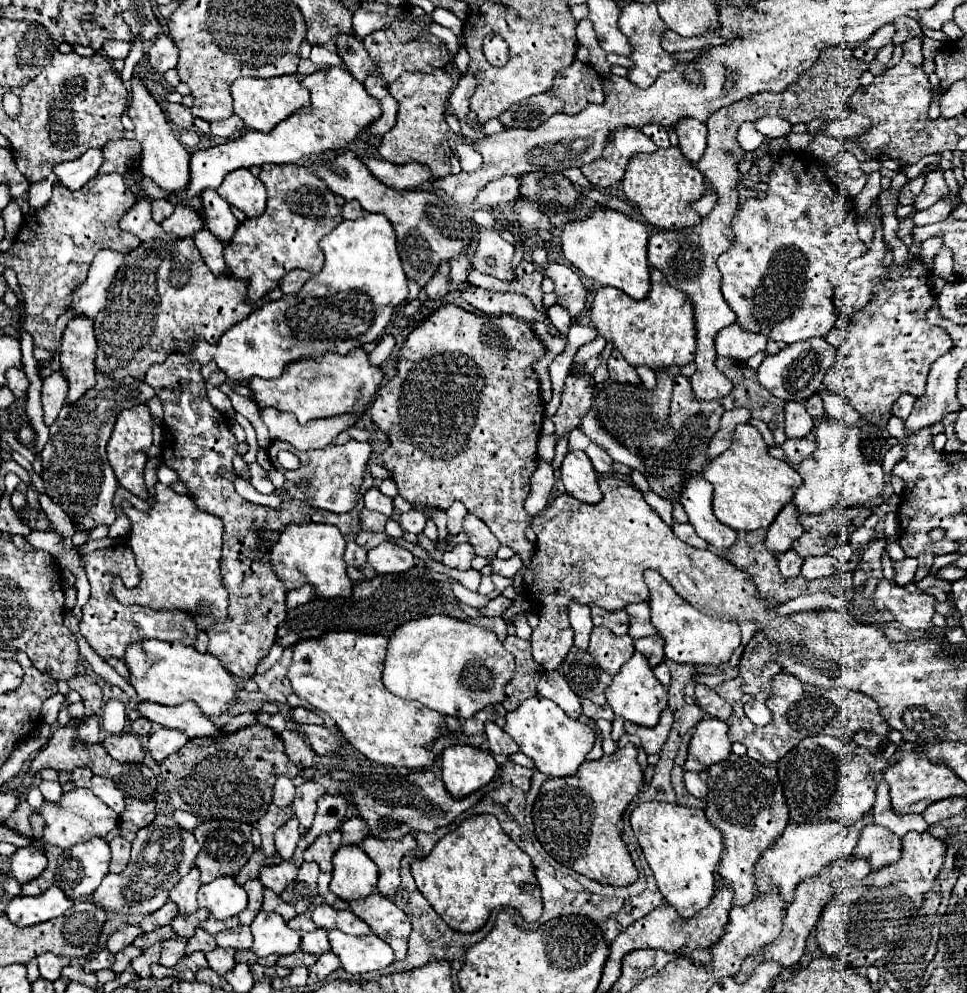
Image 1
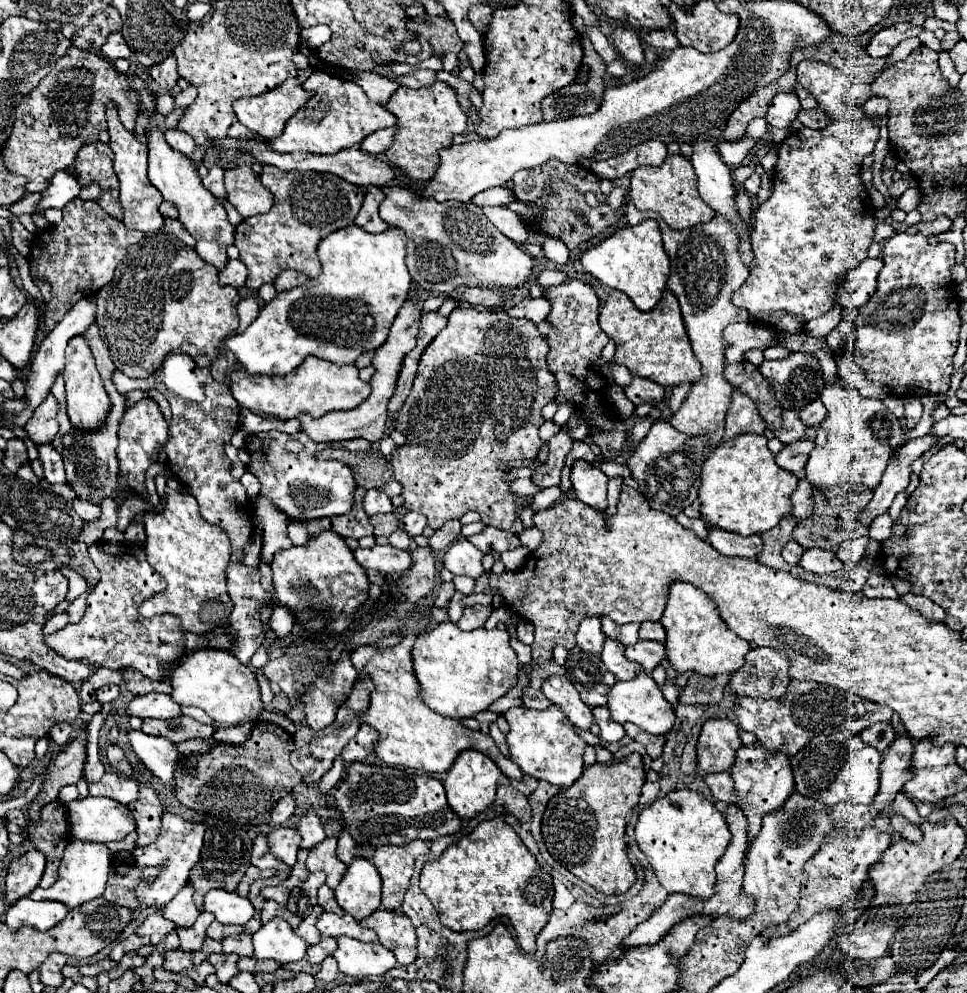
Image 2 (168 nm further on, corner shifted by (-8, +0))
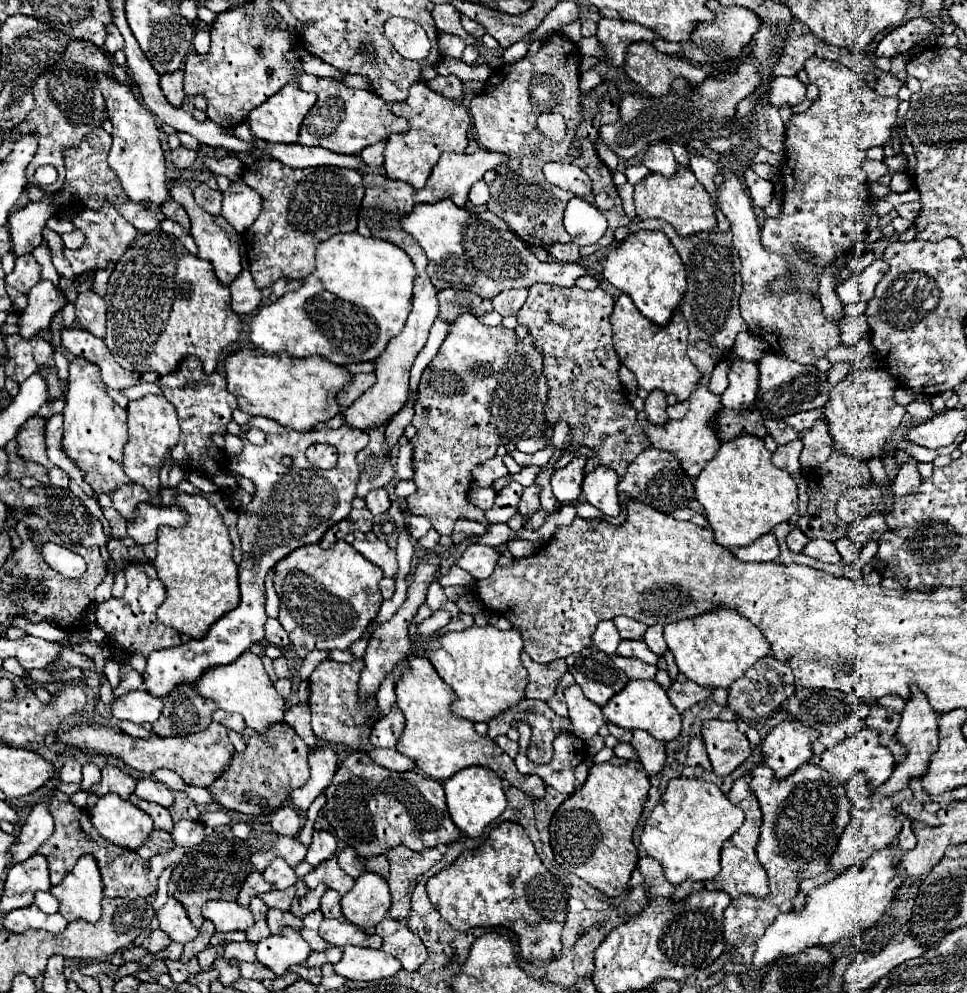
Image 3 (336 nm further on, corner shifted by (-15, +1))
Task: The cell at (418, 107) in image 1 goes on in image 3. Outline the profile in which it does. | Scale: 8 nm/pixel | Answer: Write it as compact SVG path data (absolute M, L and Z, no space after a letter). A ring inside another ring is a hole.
M414 84L408 98L404 102L394 102L390 108L396 116L408 120L410 132L404 136L392 136L392 140L386 142L384 170L388 180L400 180L414 188L422 188L442 152L462 154L466 150L470 128L470 116L466 108L436 94L426 84Z

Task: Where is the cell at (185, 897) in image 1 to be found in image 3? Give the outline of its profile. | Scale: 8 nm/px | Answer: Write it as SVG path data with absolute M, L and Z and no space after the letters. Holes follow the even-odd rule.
M168 898L168 902L156 912L156 916L158 916L158 922L160 922L158 928L162 932L166 932L172 942L186 944L186 942L194 940L194 936L198 934L198 930L192 928L192 922L184 914L184 908L178 900Z

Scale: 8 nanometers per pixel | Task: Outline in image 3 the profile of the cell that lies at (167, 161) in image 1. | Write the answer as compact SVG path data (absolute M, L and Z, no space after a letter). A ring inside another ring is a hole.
M168 182L170 186L170 196L186 210L186 214L190 216L190 222L192 222L192 238L198 246L198 258L202 260L208 260L214 268L214 274L216 278L220 280L220 284L228 286L232 284L232 280L242 272L242 264L238 260L238 244L236 244L236 230L220 216L220 218L212 218L208 212L204 212L200 206L196 206L194 202L194 194L190 190L190 186L186 182Z

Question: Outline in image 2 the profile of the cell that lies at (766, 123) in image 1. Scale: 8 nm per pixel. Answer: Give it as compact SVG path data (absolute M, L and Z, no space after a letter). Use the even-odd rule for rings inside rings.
M753 119L753 121L747 125L745 135L751 135L751 137L761 137L765 131L767 131L767 121L765 121L765 119Z

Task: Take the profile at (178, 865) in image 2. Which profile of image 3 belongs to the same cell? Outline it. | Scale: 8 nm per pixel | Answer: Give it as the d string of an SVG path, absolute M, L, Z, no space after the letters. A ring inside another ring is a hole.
M178 820L172 830L172 838L180 846L194 846L204 840L204 824L196 820Z

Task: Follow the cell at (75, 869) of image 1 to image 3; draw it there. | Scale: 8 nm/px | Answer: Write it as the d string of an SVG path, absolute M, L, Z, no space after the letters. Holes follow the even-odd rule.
M82 856L76 866L64 876L58 886L50 888L50 894L60 902L60 914L66 920L100 920L102 908L102 880L92 856Z

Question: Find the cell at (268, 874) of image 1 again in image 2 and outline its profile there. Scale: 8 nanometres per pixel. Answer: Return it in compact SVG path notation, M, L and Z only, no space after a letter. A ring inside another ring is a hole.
M285 879L285 881L283 881L283 883L279 883L279 885L263 887L263 889L261 889L261 895L263 895L265 899L275 899L275 901L279 901L279 905L285 905L285 903L287 903L289 893L291 893L289 879Z

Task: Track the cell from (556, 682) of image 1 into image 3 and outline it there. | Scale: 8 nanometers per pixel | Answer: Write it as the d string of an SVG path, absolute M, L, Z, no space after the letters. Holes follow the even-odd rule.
M572 684L566 688L564 698L568 702L570 720L572 720L572 734L584 742L594 738L598 734L598 728L606 722L602 708L594 702L590 702L578 684Z

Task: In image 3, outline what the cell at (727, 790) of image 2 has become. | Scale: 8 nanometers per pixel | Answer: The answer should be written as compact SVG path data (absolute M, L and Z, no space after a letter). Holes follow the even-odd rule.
M812 760L802 764L788 780L778 780L772 768L760 764L752 770L750 788L760 802L764 818L756 852L768 872L770 892L764 898L738 896L724 912L724 940L730 946L730 964L726 968L736 974L744 974L752 966L756 940L764 934L768 924L772 924L776 914L794 908L792 900L798 894L800 882L828 870L828 860L850 820L850 796L846 786Z

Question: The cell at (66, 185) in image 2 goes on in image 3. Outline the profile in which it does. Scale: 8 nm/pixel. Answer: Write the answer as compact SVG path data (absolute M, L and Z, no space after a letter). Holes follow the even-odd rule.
M46 194L40 202L28 204L24 210L14 210L8 216L10 224L10 242L16 256L30 254L42 240L42 228L46 220L56 212L54 196Z

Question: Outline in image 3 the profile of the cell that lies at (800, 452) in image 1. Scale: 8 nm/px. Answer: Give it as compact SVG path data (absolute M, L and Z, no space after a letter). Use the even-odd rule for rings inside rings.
M794 440L794 442L788 442L784 446L778 446L776 452L772 454L772 464L776 468L786 470L788 474L796 476L800 472L800 462L798 462L800 450L802 450L802 440Z

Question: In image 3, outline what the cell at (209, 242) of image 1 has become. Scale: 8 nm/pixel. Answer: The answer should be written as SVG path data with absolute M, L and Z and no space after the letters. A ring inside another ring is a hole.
M242 270L242 274L230 284L230 308L242 316L254 312L262 302L262 294L256 288L252 274L248 270Z

